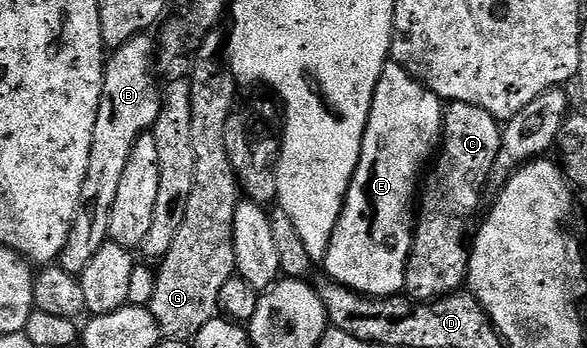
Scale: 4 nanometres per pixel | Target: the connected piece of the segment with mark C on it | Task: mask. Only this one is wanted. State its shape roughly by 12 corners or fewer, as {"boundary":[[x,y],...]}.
{"boundary":[[479,106],[444,109],[419,192],[403,292],[466,283],[481,195],[502,125]]}

